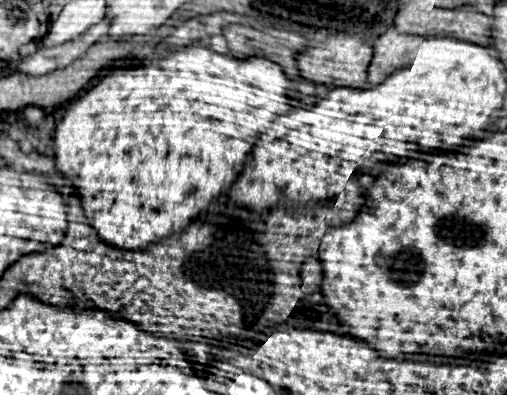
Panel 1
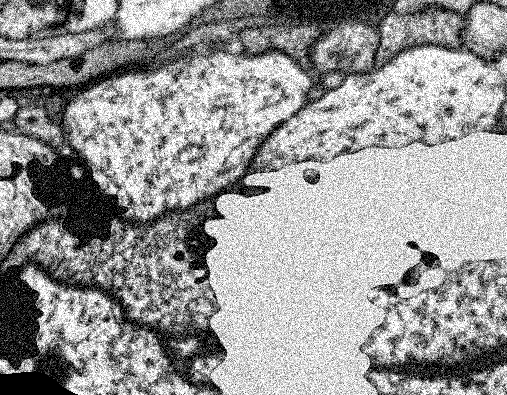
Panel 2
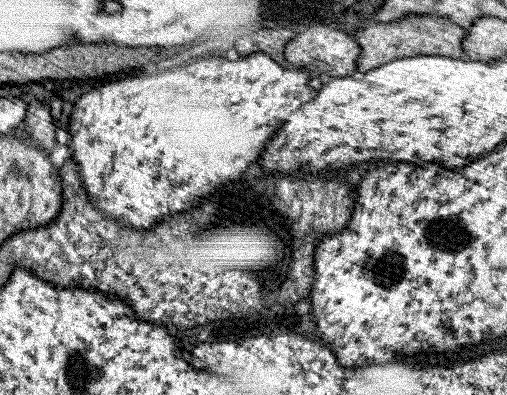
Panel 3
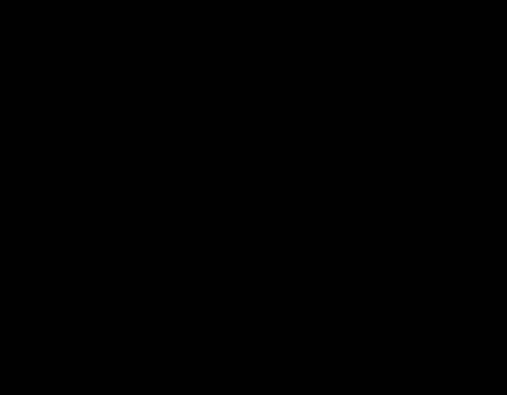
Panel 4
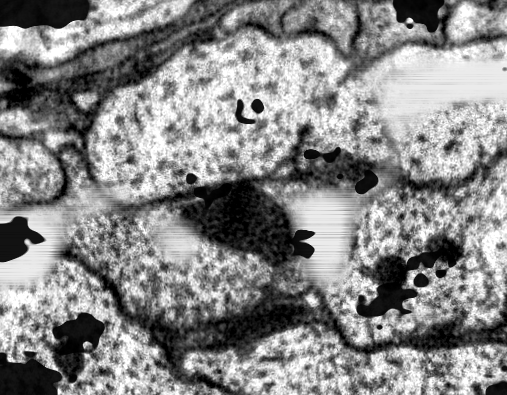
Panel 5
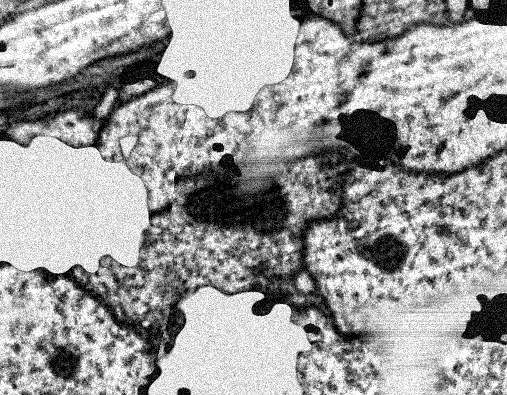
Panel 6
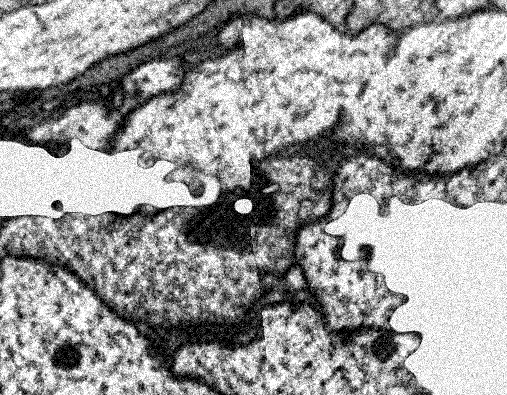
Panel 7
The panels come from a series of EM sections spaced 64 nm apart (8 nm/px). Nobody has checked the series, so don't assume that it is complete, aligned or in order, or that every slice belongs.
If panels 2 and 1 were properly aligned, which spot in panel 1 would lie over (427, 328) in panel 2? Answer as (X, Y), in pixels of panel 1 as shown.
(438, 316)

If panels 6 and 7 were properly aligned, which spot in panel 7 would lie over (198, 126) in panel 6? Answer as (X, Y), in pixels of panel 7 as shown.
(196, 154)

